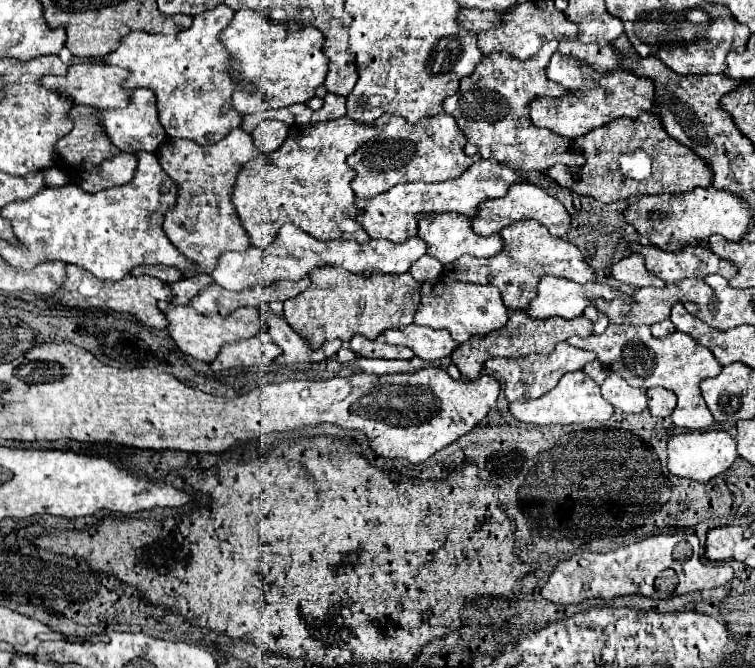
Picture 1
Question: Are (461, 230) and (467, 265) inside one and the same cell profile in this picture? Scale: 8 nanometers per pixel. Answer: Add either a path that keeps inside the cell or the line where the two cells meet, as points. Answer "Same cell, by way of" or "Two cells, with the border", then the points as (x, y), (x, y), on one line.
Two cells, with the border (443, 265), (453, 263), (465, 254), (470, 254), (472, 257), (477, 258), (490, 258), (499, 255), (504, 248), (502, 236), (499, 234)

